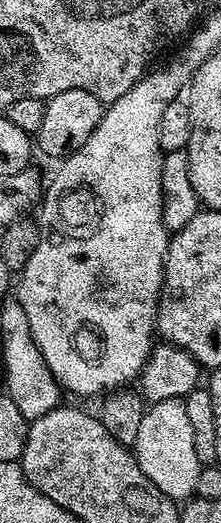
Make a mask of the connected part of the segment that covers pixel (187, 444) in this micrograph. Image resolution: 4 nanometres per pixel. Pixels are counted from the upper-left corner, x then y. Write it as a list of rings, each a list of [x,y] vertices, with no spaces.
[[[184,399],[164,400],[158,404],[149,404],[144,409],[142,425],[139,426],[139,434],[135,445],[135,455],[141,469],[151,478],[151,482],[159,491],[174,502],[185,502],[196,493],[199,474],[203,467],[201,459],[197,457],[195,450],[195,434],[191,430],[191,418],[185,409]]]

